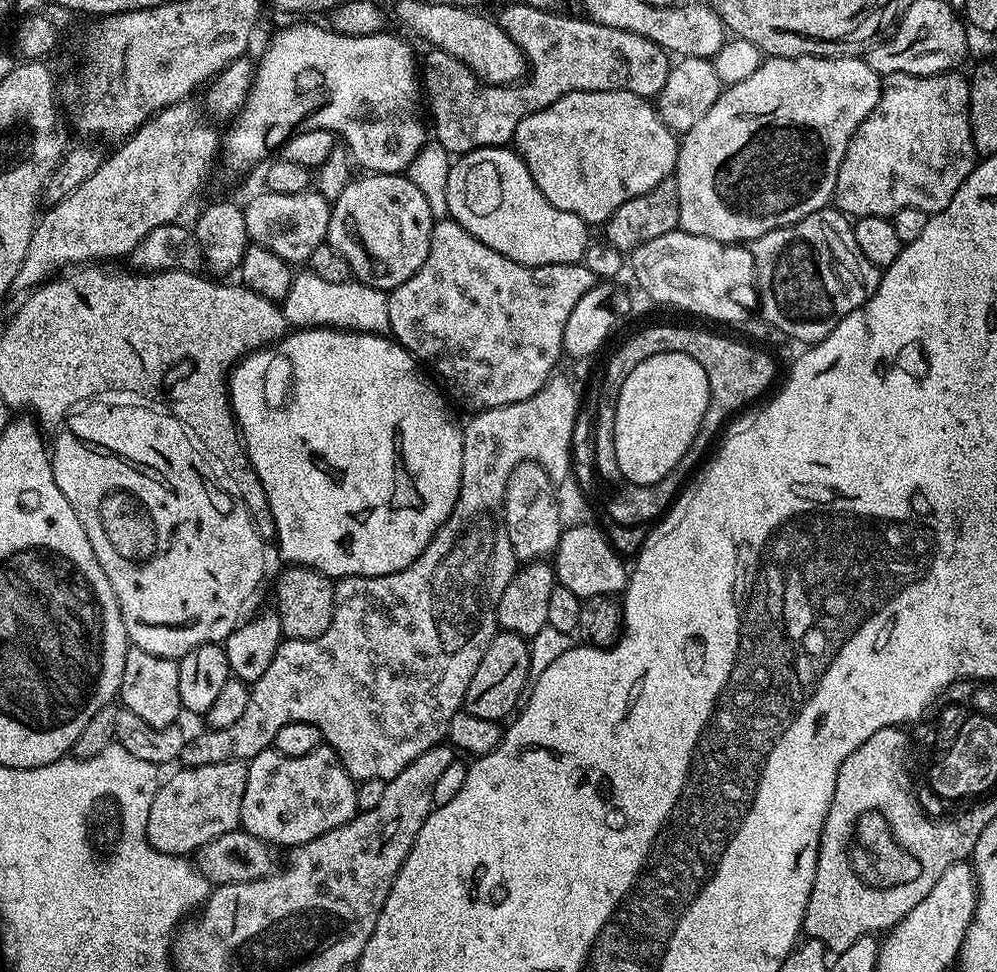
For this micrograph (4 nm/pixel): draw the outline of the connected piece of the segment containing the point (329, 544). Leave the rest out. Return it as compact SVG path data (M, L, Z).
M342 328L289 331L275 344L251 352L232 369L228 377L228 399L232 401L232 412L236 416L252 469L262 482L262 490L266 490L266 502L270 502L270 514L274 514L276 527L274 544L280 547L281 558L288 560L284 562L301 568L313 568L315 572L321 572L329 578L385 576L406 570L420 557L422 550L426 550L446 518L450 518L454 502L458 502L464 437L461 421L452 417L445 393L439 387L436 389L431 379L433 377L421 367L416 357L411 356L395 339L375 332L350 332Z

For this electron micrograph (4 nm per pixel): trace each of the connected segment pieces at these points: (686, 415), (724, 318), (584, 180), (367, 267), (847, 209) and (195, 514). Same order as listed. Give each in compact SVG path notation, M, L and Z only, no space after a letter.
M654 354L654 358L646 358L646 362L634 366L634 370L630 370L630 378L622 382L614 414L614 454L618 454L621 477L629 484L645 486L656 486L663 482L666 474L678 466L682 454L690 450L707 409L708 375L702 366L698 366L698 362L694 362L694 358L690 358L690 354Z
M677 230L642 242L630 253L630 272L631 268L641 290L656 304L669 304L724 324L736 324L758 308L756 267L744 244L723 244L714 238Z
M571 92L558 98L558 102L546 106L546 110L538 110L534 114L522 118L514 137L514 151L528 167L528 173L532 175L538 190L542 190L542 194L546 198L546 202L550 202L550 206L554 206L557 210L566 210L570 214L582 218L585 224L595 226L595 224L603 225L610 219L614 210L618 210L618 206L622 206L622 202L630 202L630 198L638 198L638 194L646 194L646 190L654 190L654 186L658 186L658 182L669 179L676 170L680 145L677 133L669 130L666 122L662 122L660 113L645 97L629 92Z
M378 172L375 174L361 175L361 180L352 178L338 199L331 203L332 213L330 214L330 226L328 227L328 239L326 244L333 248L342 256L349 264L351 275L355 277L361 284L369 284L375 288L391 290L402 286L402 282L406 282L406 278L413 276L422 266L422 262L426 262L426 254L430 250L430 234L432 233L432 225L434 217L430 210L430 202L426 202L426 194L422 194L422 190L418 190L418 186L414 186L414 182L409 180L407 175L397 174L394 172Z
M959 71L940 72L937 76L915 76L914 74L890 74L883 77L880 85L880 97L874 110L854 130L850 138L850 146L846 146L846 158L842 158L842 166L838 170L838 182L836 183L836 195L834 204L839 211L849 218L861 216L887 216L891 218L898 210L913 208L926 213L940 212L946 206L950 206L950 198L958 194L958 186L966 182L966 178L976 169L978 157L976 147L970 134L970 118L968 117L968 80L959 76Z
M60 430L55 433L56 441L51 441L50 444L50 459L52 461L52 473L54 474L54 482L58 482L58 490L62 490L62 494L66 494L66 502L70 502L70 506L74 506L74 514L78 514L78 522L82 522L82 530L86 530L86 538L90 538L90 546L94 550L94 558L98 558L98 566L102 566L102 570L106 570L106 578L110 578L110 586L114 586L114 594L118 598L118 606L120 607L120 613L122 614L122 622L126 626L126 634L128 635L129 641L135 647L146 650L146 654L158 654L162 658L170 658L171 660L179 661L181 656L185 656L190 650L194 650L198 646L203 644L220 644L227 640L228 635L236 631L238 625L241 623L242 617L240 615L244 612L244 607L248 604L248 599L256 592L256 587L264 580L264 548L266 548L266 541L258 534L258 530L254 526L254 522L250 518L250 514L246 510L244 503L236 497L235 492L231 491L222 479L221 473L217 471L211 460L204 455L199 444L195 444L192 448L192 452L184 452L184 454L192 454L192 458L188 456L190 462L168 462L164 470L152 466L152 464L146 464L146 462L140 462L136 458L130 458L102 442L92 442L90 438L84 438L80 436L76 430Z

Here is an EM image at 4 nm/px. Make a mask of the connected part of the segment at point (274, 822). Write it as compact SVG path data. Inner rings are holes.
M321 746L310 750L310 754L302 754L302 758L286 758L286 754L270 747L260 752L254 759L247 761L246 794L242 794L242 814L240 815L240 828L245 832L262 838L266 843L279 846L284 850L300 847L310 842L356 816L357 781L344 769L340 756L333 748Z

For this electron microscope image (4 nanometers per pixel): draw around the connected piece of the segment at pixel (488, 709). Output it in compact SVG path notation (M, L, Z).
M497 631L490 646L486 646L486 654L482 654L478 670L474 670L474 678L470 678L470 686L466 686L463 711L497 722L503 721L503 716L513 715L518 705L518 694L522 694L522 686L529 684L532 676L528 645L525 637L513 632Z

